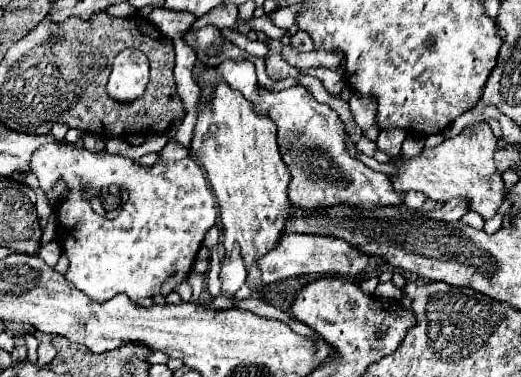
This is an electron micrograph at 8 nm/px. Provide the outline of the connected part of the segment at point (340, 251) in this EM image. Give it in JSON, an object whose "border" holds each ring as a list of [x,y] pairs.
{"border":[[[291,233],[283,237],[273,251],[259,259],[259,269],[265,283],[275,283],[289,277],[299,275],[347,275],[355,277],[361,275],[369,265],[369,257],[361,255],[355,247],[347,241],[331,235],[305,235],[305,233]]]}

